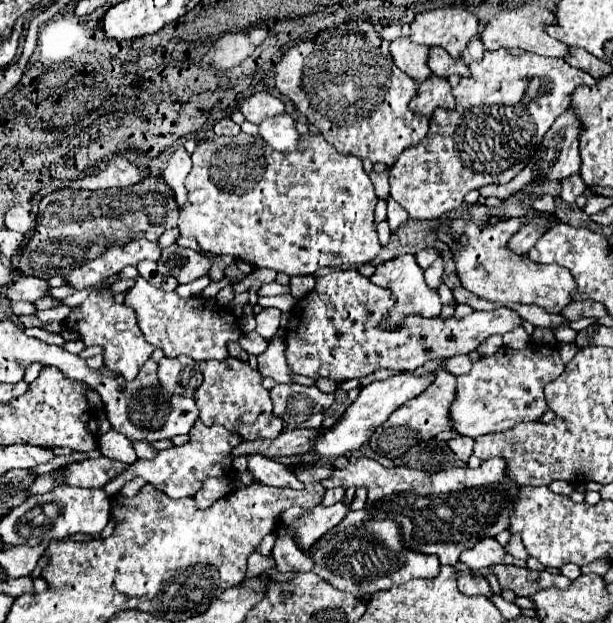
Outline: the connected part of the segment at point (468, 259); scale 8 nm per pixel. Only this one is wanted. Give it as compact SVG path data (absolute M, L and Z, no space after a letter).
M510 217L506 221L498 221L488 227L478 225L468 227L466 237L462 241L462 255L456 255L456 271L460 283L468 291L488 301L498 301L502 305L526 303L526 305L538 305L548 313L562 313L562 309L574 301L572 293L576 291L576 281L572 273L560 265L532 263L528 261L528 257L520 257L506 249L506 243L512 237L512 233L516 233L527 219L528 217L522 219Z

